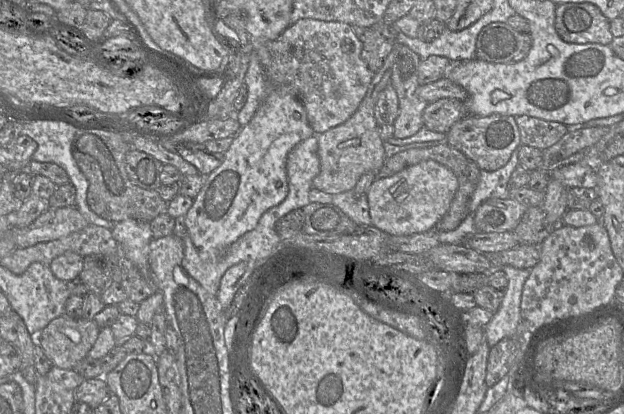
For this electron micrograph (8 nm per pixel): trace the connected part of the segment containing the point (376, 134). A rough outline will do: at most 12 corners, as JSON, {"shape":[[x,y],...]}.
{"shape":[[372,80],[354,114],[317,134],[313,187],[338,194],[387,159]]}

